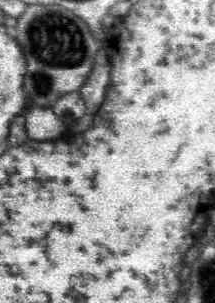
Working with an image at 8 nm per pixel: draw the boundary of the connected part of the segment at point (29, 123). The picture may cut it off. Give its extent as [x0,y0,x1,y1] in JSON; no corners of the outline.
[26,107,63,140]

